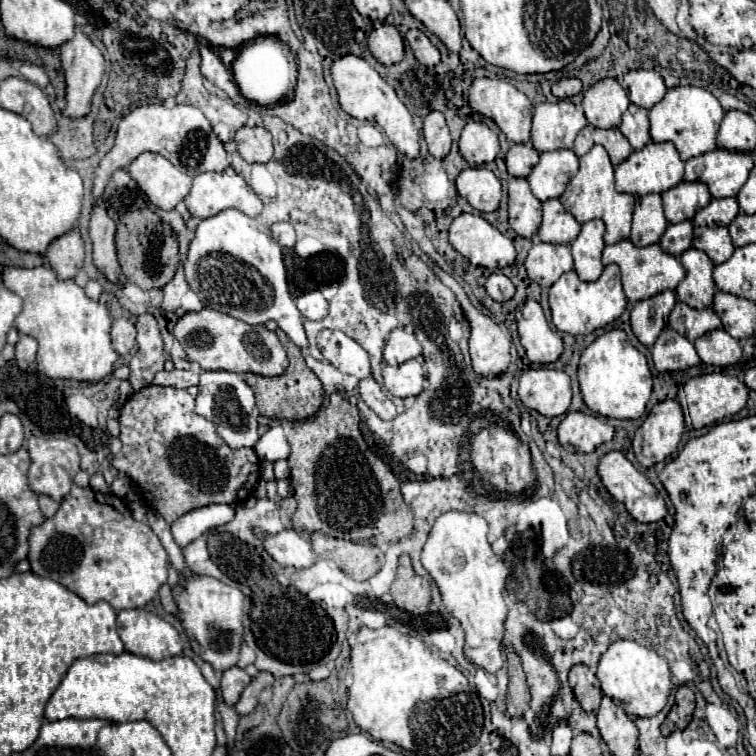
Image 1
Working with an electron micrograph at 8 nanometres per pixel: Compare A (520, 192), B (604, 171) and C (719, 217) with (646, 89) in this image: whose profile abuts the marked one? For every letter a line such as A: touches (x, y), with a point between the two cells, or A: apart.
A: apart
B: apart
C: apart

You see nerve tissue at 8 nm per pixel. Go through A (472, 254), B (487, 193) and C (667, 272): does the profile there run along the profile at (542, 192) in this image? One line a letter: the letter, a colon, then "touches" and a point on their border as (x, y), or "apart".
A: apart
B: apart
C: apart

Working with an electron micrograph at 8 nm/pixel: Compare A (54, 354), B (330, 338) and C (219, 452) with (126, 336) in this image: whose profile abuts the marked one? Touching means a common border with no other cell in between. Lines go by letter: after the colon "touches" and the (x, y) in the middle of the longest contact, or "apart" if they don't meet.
A: touches (111, 340)
B: apart
C: apart

